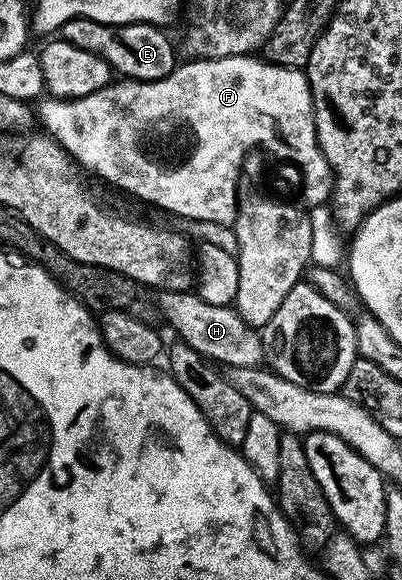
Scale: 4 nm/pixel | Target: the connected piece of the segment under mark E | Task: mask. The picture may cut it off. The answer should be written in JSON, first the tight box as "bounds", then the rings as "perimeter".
{"bounds":[59,18,179,82],"perimeter":[[[76,18],[67,20],[59,31],[62,42],[75,44],[75,48],[83,48],[87,52],[95,52],[95,56],[103,56],[107,64],[122,79],[135,82],[150,82],[163,80],[179,65],[179,50],[169,39],[168,29],[156,26],[150,22],[132,22],[122,26],[103,24],[99,20]]]}

